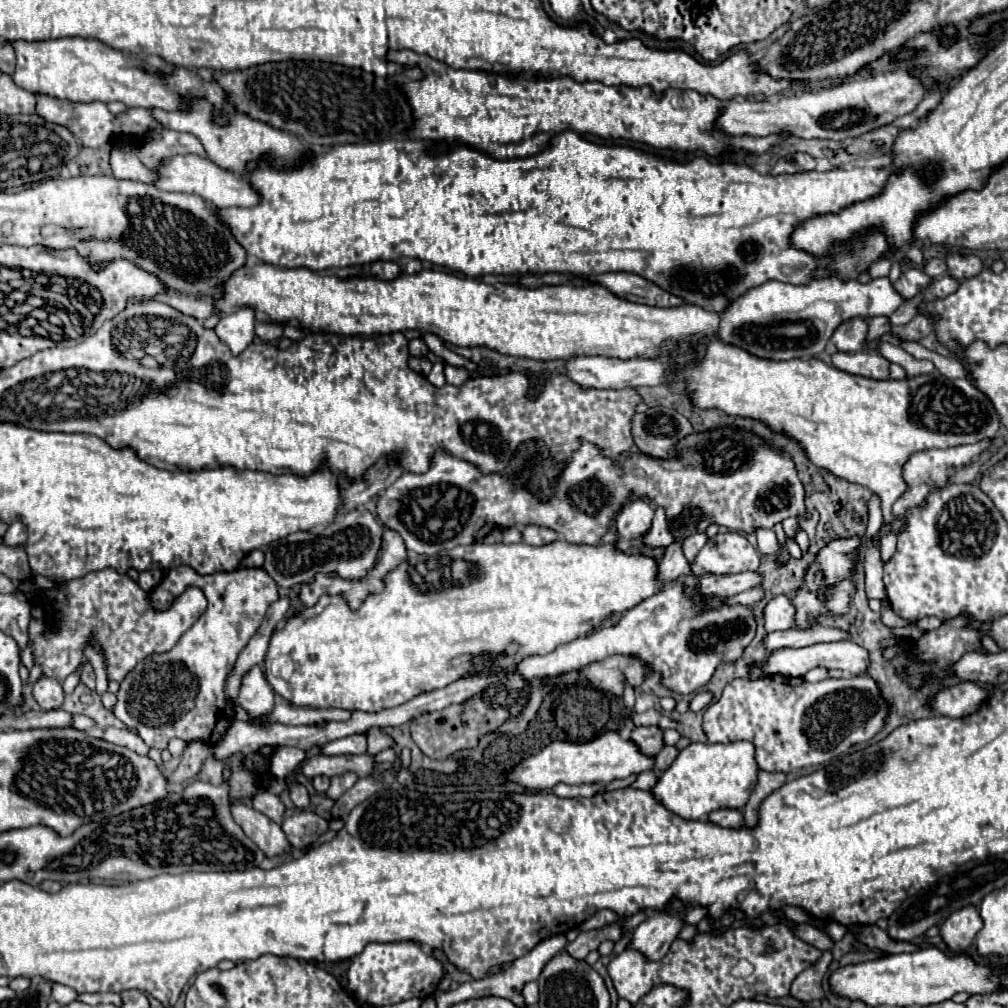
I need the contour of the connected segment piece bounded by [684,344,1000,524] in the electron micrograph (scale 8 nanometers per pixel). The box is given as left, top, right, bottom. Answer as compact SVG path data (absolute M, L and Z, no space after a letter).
M712 344L712 348L708 348L708 360L704 360L704 364L696 364L696 368L686 368L688 372L684 374L686 382L688 382L688 394L692 398L692 402L698 406L698 408L720 408L728 414L734 414L734 416L744 416L744 418L756 418L756 420L762 420L766 422L770 428L774 430L780 430L780 432L786 432L788 436L796 438L802 446L804 446L804 452L808 454L808 458L820 466L820 468L826 468L830 470L832 474L836 474L838 478L844 478L848 482L856 482L856 484L862 484L866 488L870 488L874 494L878 494L882 498L882 514L883 520L886 524L892 524L894 516L892 515L892 504L906 492L908 484L906 480L902 478L902 466L908 462L908 458L914 454L914 452L922 452L922 450L932 450L932 448L952 448L952 446L962 446L962 444L976 444L976 442L982 442L982 440L994 440L996 438L996 432L1000 428L1000 416L998 412L994 410L990 398L980 392L972 382L968 380L950 380L946 376L942 376L938 370L932 372L932 376L928 374L922 374L922 376L916 376L912 380L872 380L872 378L864 378L864 376L852 376L848 372L840 372L838 368L822 362L822 360L816 360L816 358L810 358L810 360L788 360L788 362L772 362L772 360L756 360L756 356L748 356L748 352L744 352L742 348L724 348L724 344Z

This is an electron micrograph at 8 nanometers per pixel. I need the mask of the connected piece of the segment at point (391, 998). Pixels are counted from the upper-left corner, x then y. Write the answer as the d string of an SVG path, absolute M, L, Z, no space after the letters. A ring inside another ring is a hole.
M402 940L402 942L388 942L388 944L368 944L362 954L352 960L348 970L348 994L356 1002L370 1002L376 1006L398 1004L408 998L426 998L438 990L438 984L444 976L442 962L434 956L426 954L418 942ZM434 980L434 988L432 988Z

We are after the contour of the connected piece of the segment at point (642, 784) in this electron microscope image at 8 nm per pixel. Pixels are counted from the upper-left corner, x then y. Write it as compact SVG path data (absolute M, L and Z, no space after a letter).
M656 770L642 772L642 774L638 776L638 780L634 782L634 788L640 788L640 790L652 790L654 784L658 782L658 778L660 778L660 772L656 772Z

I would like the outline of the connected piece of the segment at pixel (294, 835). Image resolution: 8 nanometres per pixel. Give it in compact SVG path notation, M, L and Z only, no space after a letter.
M294 812L284 818L282 830L294 848L302 848L328 830L328 820L314 812Z

